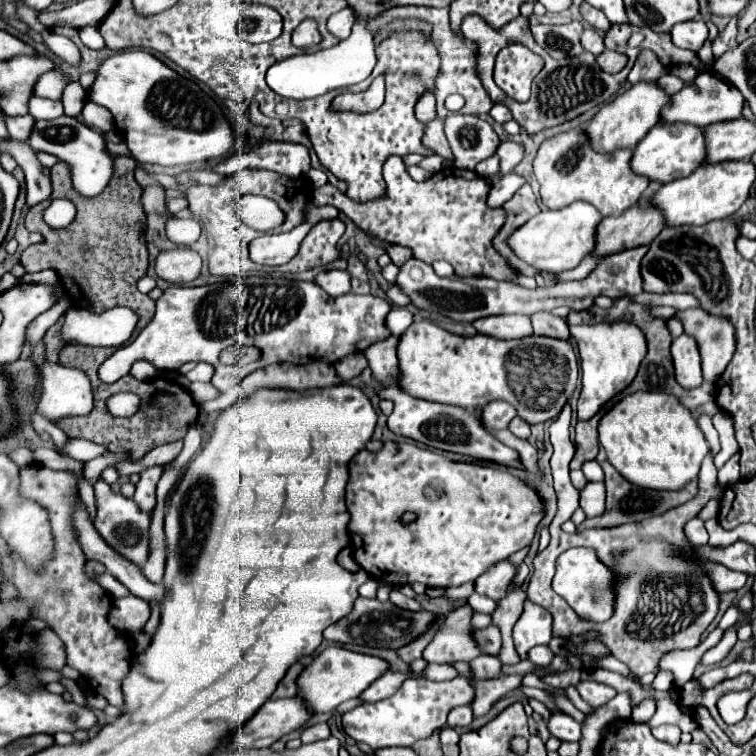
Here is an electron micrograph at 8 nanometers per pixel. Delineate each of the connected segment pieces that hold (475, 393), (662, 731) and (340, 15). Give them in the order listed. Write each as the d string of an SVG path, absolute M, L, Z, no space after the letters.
M429 320L413 322L399 336L399 376L397 386L415 398L425 398L429 402L443 402L461 408L483 408L489 400L509 402L517 414L529 422L547 422L555 418L565 402L571 398L577 382L577 358L571 342L561 344L561 340L549 340L543 336L527 336L525 340L497 340L485 334L457 336Z
M663 725L657 726L651 730L651 734L657 738L657 740L663 740L663 742L669 742L669 744L679 744L681 742L681 730L676 725Z
M347 6L347 8L343 8L341 12L337 12L337 14L333 14L329 18L327 28L329 28L331 34L335 34L337 38L343 40L343 38L347 38L351 34L353 24L355 24L355 12L351 10L351 6Z

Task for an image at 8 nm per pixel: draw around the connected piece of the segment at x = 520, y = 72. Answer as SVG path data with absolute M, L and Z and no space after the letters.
M521 44L505 46L495 60L495 82L513 100L529 98L531 82L541 72L543 60Z

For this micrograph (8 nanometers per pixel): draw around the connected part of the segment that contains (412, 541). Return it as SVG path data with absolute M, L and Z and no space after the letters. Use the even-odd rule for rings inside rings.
M385 442L383 448L379 452L369 452L363 450L359 452L351 464L349 464L349 484L347 484L347 508L351 514L351 522L349 522L349 532L351 532L351 550L353 550L353 558L357 560L357 564L369 572L371 578L375 578L379 584L387 584L387 586L401 586L401 584L413 584L413 582L421 582L427 588L449 588L449 586L461 586L465 582L475 582L475 578L479 578L489 566L507 560L513 552L525 548L527 544L531 544L537 524L541 522L545 508L541 504L541 498L537 496L537 492L527 486L525 482L521 482L519 478L495 468L495 466L479 466L479 464L469 464L469 462L453 462L433 450L427 448L419 448L415 444L399 444L399 442ZM405 512L413 512L417 518L413 522L401 522L401 516Z

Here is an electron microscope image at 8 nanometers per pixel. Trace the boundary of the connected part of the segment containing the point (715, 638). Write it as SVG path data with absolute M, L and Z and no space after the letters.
M715 628L697 648L691 648L689 652L669 652L669 654L665 654L665 656L661 658L661 668L673 672L677 686L685 684L685 680L691 680L691 678L693 678L691 668L697 666L699 658L701 658L709 648L713 648L713 646L723 638L723 634L725 634L725 632L723 632L721 628Z

